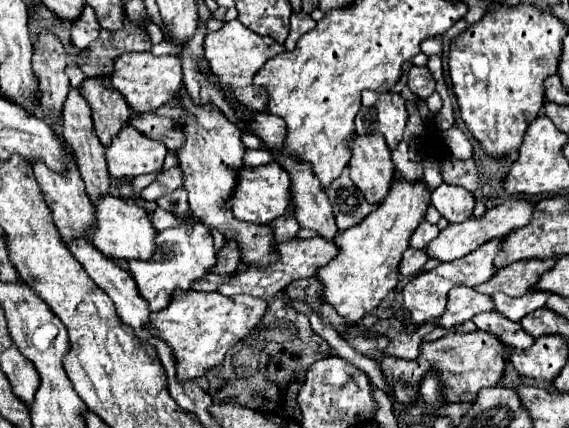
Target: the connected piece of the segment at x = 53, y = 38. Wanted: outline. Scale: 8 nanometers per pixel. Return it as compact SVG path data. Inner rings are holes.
M42 30L38 32L38 38L34 42L34 56L32 56L32 64L34 64L34 72L40 80L40 112L44 114L44 118L48 120L56 120L56 122L62 122L60 116L62 116L62 106L64 106L64 100L68 96L68 76L64 72L66 68L66 48L64 44L60 42L60 38L56 34L52 34L50 30Z

